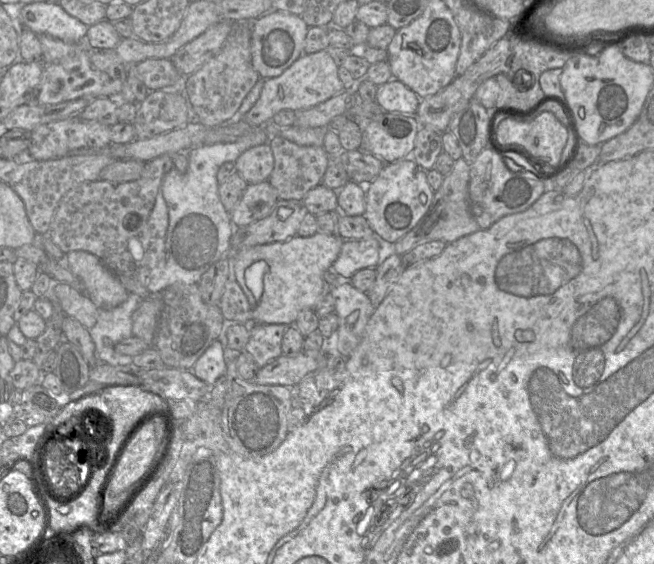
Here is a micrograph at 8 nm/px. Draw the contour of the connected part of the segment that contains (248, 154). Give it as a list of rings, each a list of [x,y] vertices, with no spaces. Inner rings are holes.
[[[269,143],[246,150],[235,161],[238,173],[248,185],[268,181],[274,168],[274,155]]]

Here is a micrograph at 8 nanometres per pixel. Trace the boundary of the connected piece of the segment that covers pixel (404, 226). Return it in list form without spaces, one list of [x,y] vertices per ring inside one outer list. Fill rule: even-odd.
[[[405,158],[385,163],[381,172],[370,182],[366,192],[366,210],[363,215],[377,237],[382,238],[387,243],[395,243],[412,230],[427,213],[435,193],[428,183],[427,172],[411,158]]]

